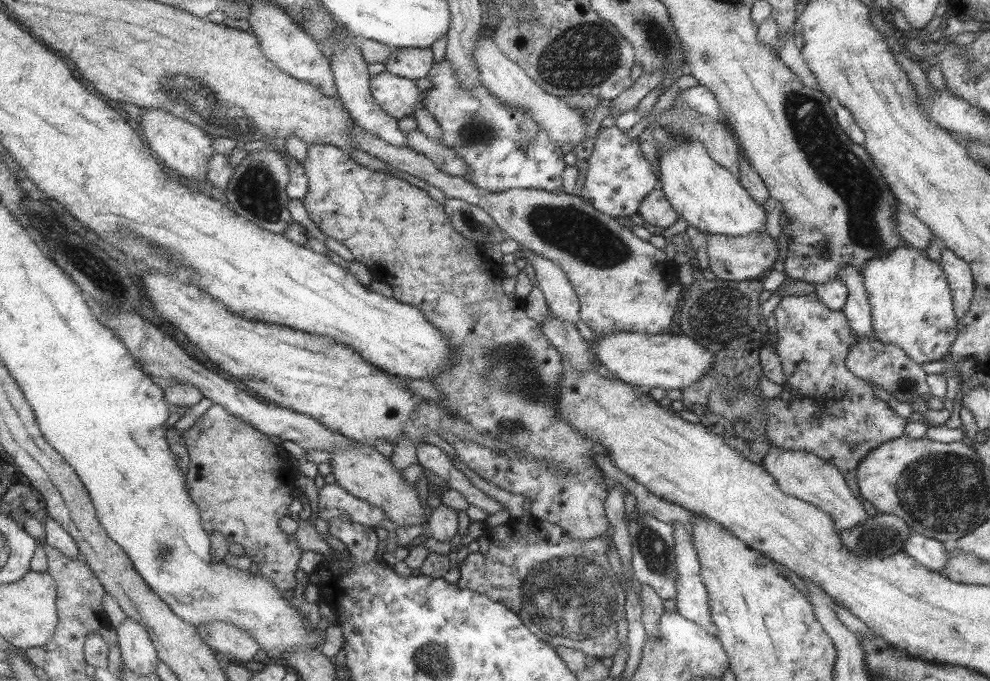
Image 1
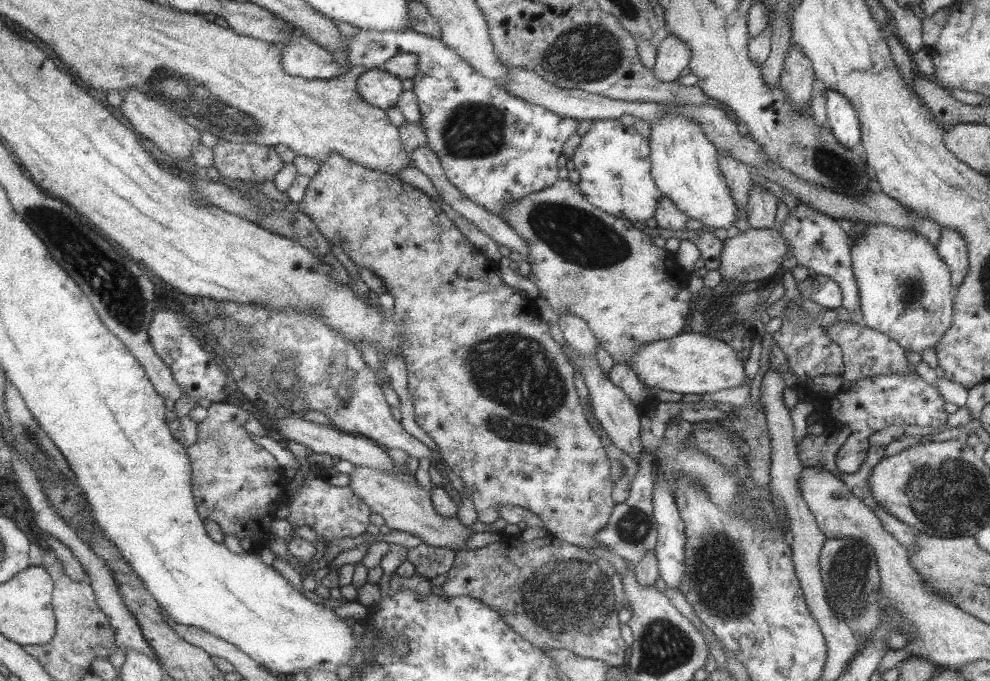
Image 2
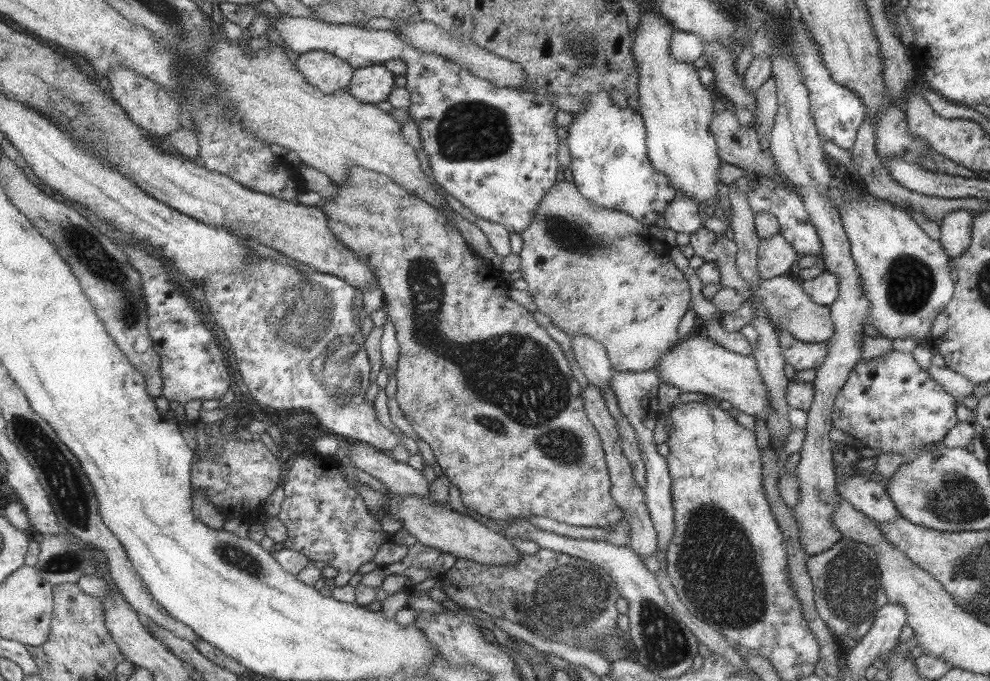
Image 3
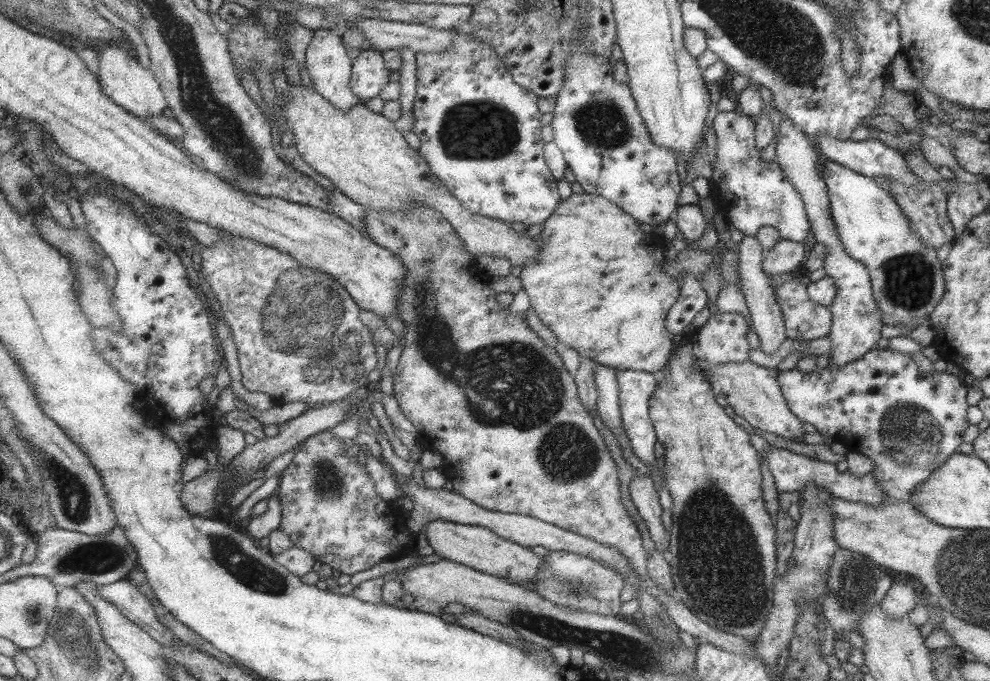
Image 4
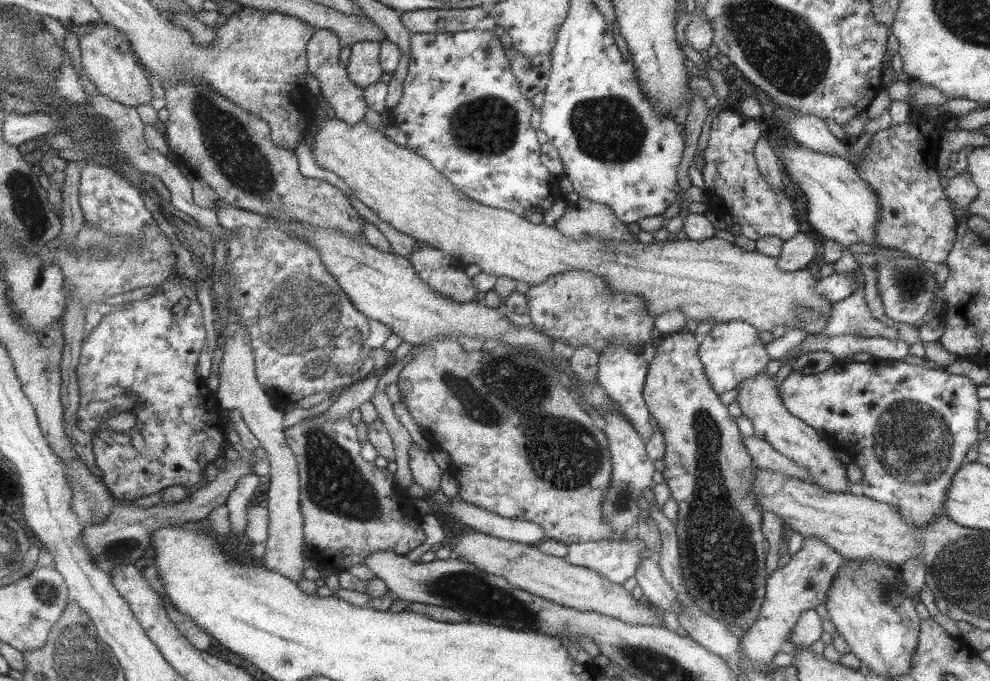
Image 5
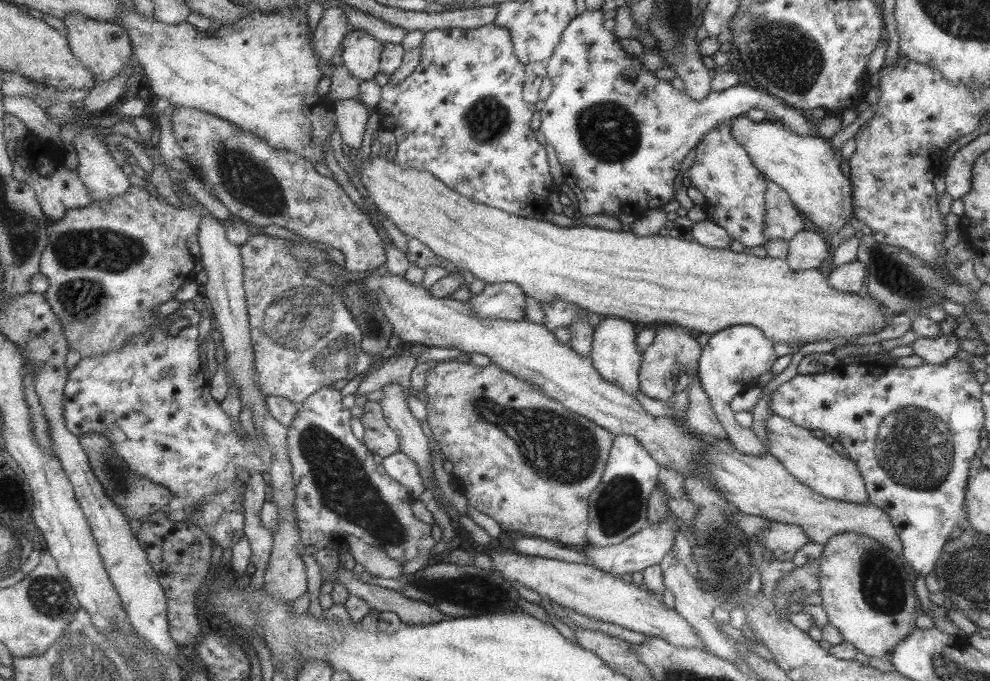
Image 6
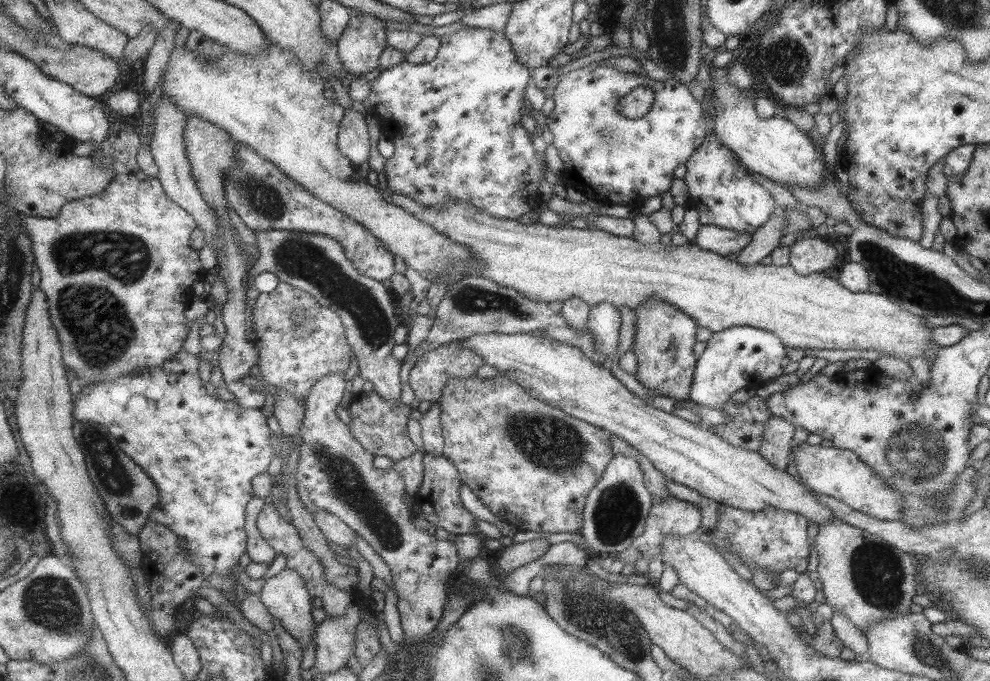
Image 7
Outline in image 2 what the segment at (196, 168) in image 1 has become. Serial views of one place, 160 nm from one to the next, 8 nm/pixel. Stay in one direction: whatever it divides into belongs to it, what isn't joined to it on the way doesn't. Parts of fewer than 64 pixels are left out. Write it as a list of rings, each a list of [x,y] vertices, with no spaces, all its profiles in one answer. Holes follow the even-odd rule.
[[[133,87],[123,92],[123,100],[119,106],[121,112],[143,136],[144,142],[150,148],[164,151],[172,158],[176,158],[178,163],[182,160],[192,159],[193,148],[199,146],[199,131],[197,127],[189,124],[183,115],[171,110],[164,103],[160,103],[139,87]]]

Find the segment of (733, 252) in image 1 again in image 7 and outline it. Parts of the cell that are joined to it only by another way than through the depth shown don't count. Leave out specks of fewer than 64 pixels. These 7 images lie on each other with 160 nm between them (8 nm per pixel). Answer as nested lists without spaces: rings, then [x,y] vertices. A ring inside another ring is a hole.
[[[819,237],[794,241],[790,246],[789,262],[796,274],[817,274],[831,268],[837,260],[837,250]]]

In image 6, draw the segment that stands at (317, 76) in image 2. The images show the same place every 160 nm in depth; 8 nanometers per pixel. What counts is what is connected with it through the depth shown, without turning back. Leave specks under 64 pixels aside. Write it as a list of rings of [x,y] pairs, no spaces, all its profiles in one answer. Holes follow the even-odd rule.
[[[339,7],[323,10],[319,25],[313,35],[315,52],[322,60],[328,60],[337,54],[339,44],[346,34],[348,18]],[[356,98],[339,99],[332,103],[337,117],[337,130],[345,149],[355,150],[361,147],[365,122],[369,112]]]

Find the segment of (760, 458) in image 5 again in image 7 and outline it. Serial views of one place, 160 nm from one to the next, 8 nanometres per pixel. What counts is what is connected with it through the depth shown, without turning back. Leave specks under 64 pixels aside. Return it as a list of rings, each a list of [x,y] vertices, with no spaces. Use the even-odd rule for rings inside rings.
[[[749,326],[732,327],[713,333],[712,338],[706,341],[706,347],[701,356],[696,359],[695,372],[692,374],[692,384],[688,390],[688,400],[695,402],[696,405],[706,406],[712,409],[719,409],[720,406],[729,399],[729,396],[739,390],[746,388],[753,380],[776,379],[782,375],[781,360],[786,356],[787,348],[777,338],[769,333]]]

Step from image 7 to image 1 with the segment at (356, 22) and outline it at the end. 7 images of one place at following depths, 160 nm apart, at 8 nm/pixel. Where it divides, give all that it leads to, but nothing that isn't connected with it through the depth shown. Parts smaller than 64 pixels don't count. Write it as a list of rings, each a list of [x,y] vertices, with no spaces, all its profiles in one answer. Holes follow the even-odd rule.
[[[383,71],[369,77],[368,87],[375,104],[395,119],[413,116],[418,108],[424,108],[424,91],[417,89],[412,79]]]

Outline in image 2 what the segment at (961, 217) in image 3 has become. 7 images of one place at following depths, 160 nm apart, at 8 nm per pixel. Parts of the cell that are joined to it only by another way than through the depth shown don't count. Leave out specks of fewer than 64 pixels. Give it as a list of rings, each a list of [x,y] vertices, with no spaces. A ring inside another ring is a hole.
[[[940,230],[936,250],[951,270],[951,285],[959,288],[968,272],[968,246],[957,230]]]

